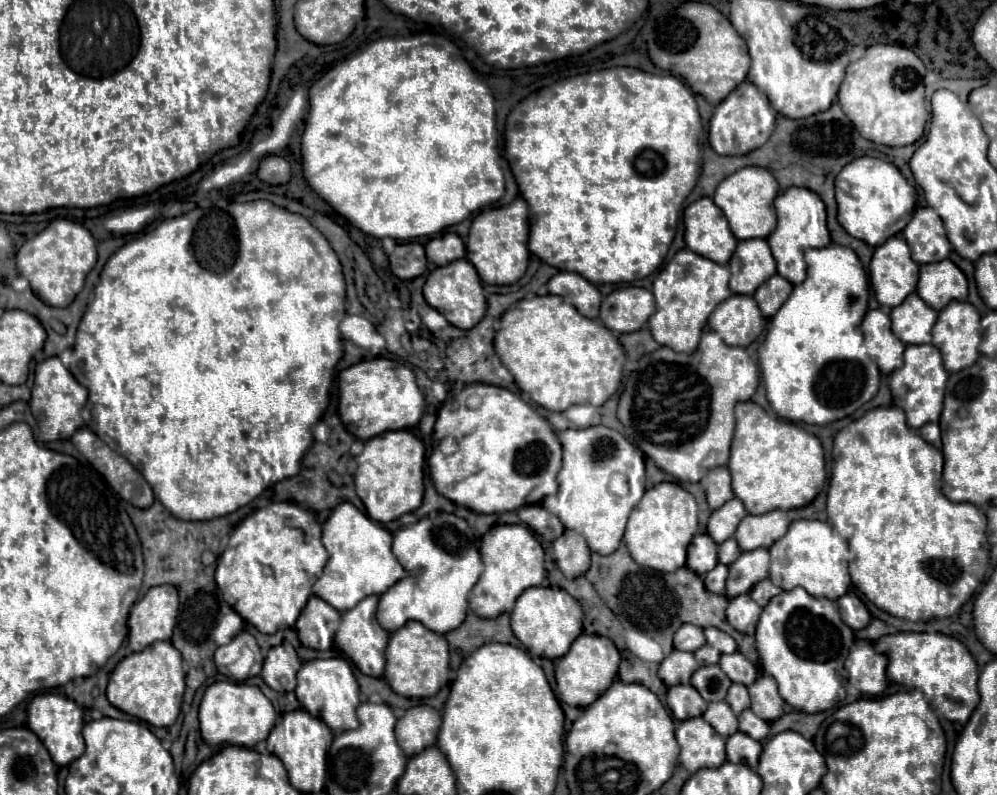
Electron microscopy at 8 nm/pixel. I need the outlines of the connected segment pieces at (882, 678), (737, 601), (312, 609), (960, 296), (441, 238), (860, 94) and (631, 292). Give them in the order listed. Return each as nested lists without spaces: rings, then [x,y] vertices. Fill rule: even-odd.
[[[855,640],[845,662],[849,684],[865,696],[881,696],[887,688],[887,658],[873,650],[869,640]]]
[[[741,594],[729,600],[727,622],[731,624],[731,628],[735,628],[741,634],[749,634],[749,636],[755,634],[759,614],[761,614],[761,606],[749,594]]]
[[[311,596],[293,628],[299,634],[303,646],[313,650],[329,650],[333,644],[333,634],[339,628],[341,614],[317,596]]]
[[[951,260],[923,264],[917,294],[927,306],[941,310],[951,300],[967,300],[967,278]]]
[[[443,232],[435,236],[427,246],[427,260],[437,266],[447,266],[459,258],[465,258],[465,244],[453,232]]]
[[[875,44],[867,48],[863,58],[847,66],[845,80],[841,82],[839,88],[839,104],[863,138],[883,146],[907,146],[917,142],[923,136],[925,122],[927,122],[923,76],[925,76],[925,66],[911,50],[895,44]]]
[[[637,286],[613,290],[603,298],[599,320],[615,334],[639,330],[655,312],[655,296]]]

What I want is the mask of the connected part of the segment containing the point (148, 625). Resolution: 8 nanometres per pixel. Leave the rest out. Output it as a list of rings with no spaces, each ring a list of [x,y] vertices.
[[[155,586],[129,614],[129,648],[133,652],[145,650],[155,640],[169,640],[175,628],[179,598],[175,586]]]

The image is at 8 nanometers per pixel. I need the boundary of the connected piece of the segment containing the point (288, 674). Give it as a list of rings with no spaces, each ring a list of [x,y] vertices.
[[[283,642],[281,646],[275,646],[269,650],[261,678],[265,684],[277,692],[293,692],[295,690],[295,674],[301,668],[301,660],[295,652],[295,648],[289,642]]]

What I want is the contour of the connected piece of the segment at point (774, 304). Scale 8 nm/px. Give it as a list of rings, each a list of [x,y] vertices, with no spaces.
[[[775,274],[767,282],[763,282],[763,286],[759,286],[753,298],[759,302],[759,310],[763,310],[763,316],[771,318],[789,298],[791,290],[793,290],[793,284],[787,282],[783,276]]]

